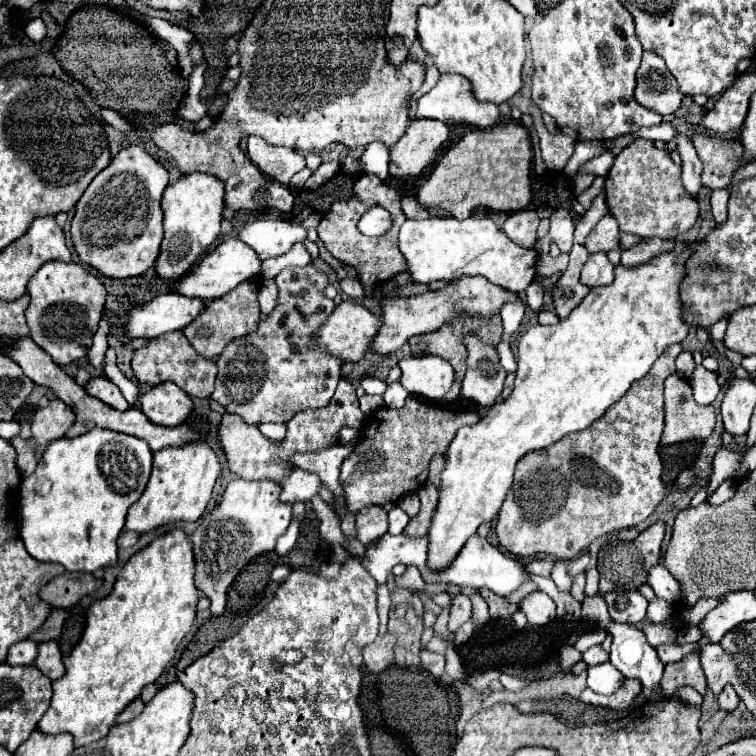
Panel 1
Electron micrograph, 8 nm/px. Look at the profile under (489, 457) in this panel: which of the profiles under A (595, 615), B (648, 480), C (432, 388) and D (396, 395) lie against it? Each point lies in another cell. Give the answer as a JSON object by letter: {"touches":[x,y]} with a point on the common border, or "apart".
{"A":"apart","B":{"touches":[586,427]},"C":"apart","D":"apart"}

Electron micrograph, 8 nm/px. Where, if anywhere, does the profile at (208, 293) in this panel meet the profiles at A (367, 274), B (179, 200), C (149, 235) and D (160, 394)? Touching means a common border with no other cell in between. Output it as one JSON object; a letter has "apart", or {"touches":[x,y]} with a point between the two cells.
{"A":"apart","B":{"touches":[190,268]},"C":"apart","D":"apart"}

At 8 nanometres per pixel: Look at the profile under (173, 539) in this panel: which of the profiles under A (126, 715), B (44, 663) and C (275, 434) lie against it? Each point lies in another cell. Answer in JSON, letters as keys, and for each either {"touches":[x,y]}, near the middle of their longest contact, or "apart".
{"A":{"touches":[124,708]},"B":{"touches":[64,670]},"C":"apart"}

